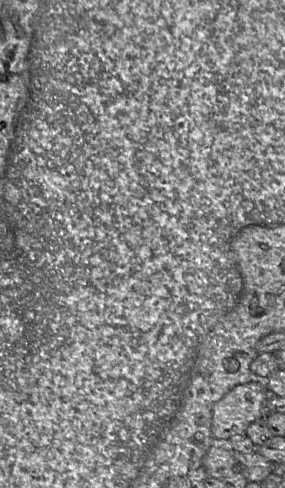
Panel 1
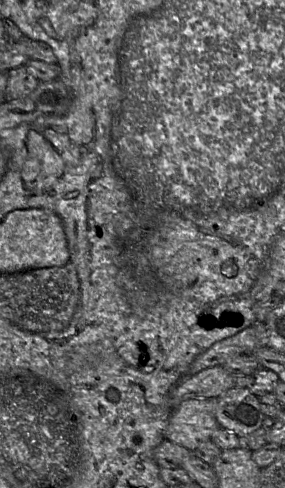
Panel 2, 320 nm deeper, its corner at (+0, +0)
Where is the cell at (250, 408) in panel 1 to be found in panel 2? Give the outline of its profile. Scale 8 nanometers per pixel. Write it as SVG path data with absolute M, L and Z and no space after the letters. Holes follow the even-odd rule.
M194 398L181 402L174 407L169 418L165 439L194 451L201 444L211 441L215 431L220 427L215 416L216 398Z

